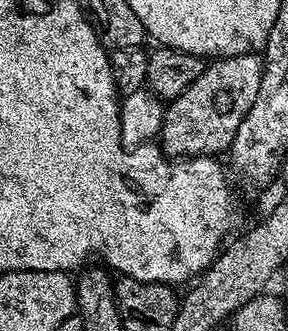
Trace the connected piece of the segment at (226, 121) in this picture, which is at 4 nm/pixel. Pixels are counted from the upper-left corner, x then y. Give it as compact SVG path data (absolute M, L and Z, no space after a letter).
M252 52L242 56L223 56L206 63L203 74L199 74L199 78L195 78L195 82L191 82L187 90L165 104L159 137L161 151L170 158L217 158L228 153L239 130L239 122L247 118L247 110L251 110L255 94L259 94L262 71L262 57Z

